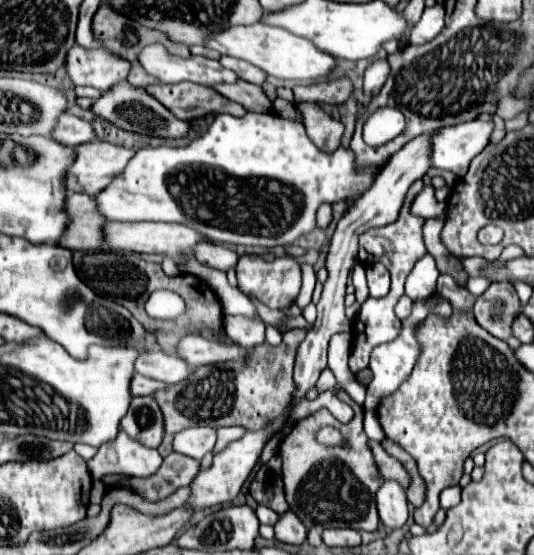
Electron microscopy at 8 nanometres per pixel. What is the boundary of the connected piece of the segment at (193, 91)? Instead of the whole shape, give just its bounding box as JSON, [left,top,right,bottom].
[146,82,246,120]

